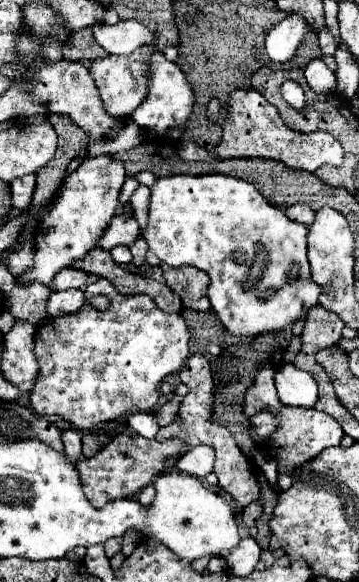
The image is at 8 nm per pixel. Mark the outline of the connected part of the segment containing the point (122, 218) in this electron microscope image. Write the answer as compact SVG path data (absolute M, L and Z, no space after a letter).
M118 213L110 221L110 229L106 229L104 237L100 239L100 247L106 251L110 251L116 245L130 247L134 243L134 237L138 237L138 235L140 235L140 227L138 227L134 215Z

